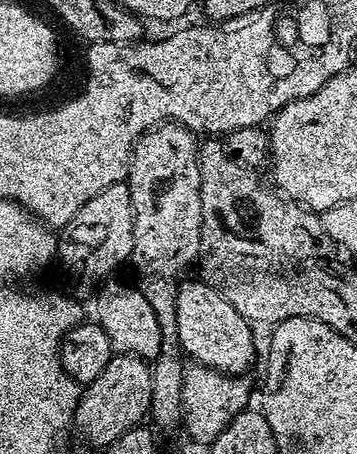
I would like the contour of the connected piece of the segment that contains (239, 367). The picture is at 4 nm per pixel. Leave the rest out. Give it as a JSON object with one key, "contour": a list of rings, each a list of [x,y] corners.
{"contour":[[[200,278],[193,279],[183,279],[176,294],[176,324],[183,353],[187,357],[191,356],[194,359],[191,361],[197,362],[201,367],[214,368],[227,376],[249,373],[250,363],[254,360],[255,329],[249,320],[240,315],[236,306],[224,298],[224,294]]]}

